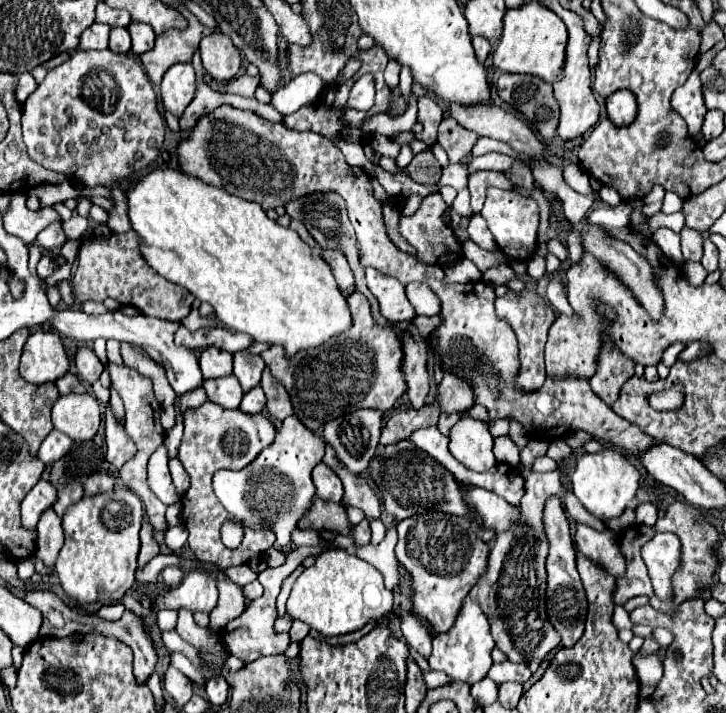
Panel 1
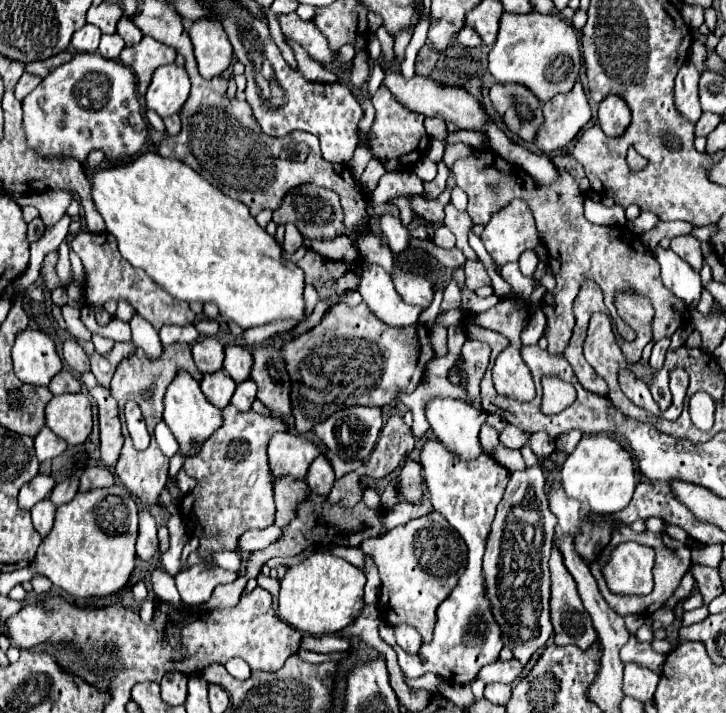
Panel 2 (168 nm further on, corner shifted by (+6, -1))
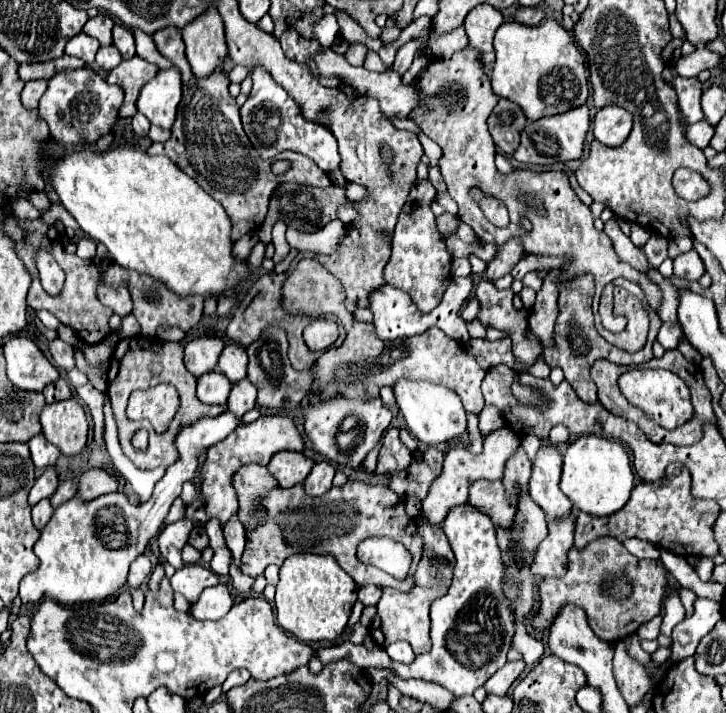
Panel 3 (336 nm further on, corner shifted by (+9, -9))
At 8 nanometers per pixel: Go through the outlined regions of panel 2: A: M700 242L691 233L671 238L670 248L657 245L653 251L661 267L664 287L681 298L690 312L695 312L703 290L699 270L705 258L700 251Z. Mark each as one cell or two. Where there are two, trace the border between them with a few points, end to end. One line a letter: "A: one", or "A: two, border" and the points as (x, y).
A: two, border (669, 248), (693, 269), (698, 271)

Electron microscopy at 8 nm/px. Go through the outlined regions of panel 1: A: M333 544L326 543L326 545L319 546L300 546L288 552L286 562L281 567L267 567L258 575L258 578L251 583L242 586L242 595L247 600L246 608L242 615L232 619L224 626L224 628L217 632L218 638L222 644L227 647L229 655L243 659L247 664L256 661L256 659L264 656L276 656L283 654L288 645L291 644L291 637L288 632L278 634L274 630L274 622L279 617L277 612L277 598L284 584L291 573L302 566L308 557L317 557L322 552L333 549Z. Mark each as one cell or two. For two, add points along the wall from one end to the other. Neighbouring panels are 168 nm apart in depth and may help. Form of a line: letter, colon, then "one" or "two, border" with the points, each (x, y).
A: two, border (257, 579), (263, 588), (263, 593), (248, 601)

